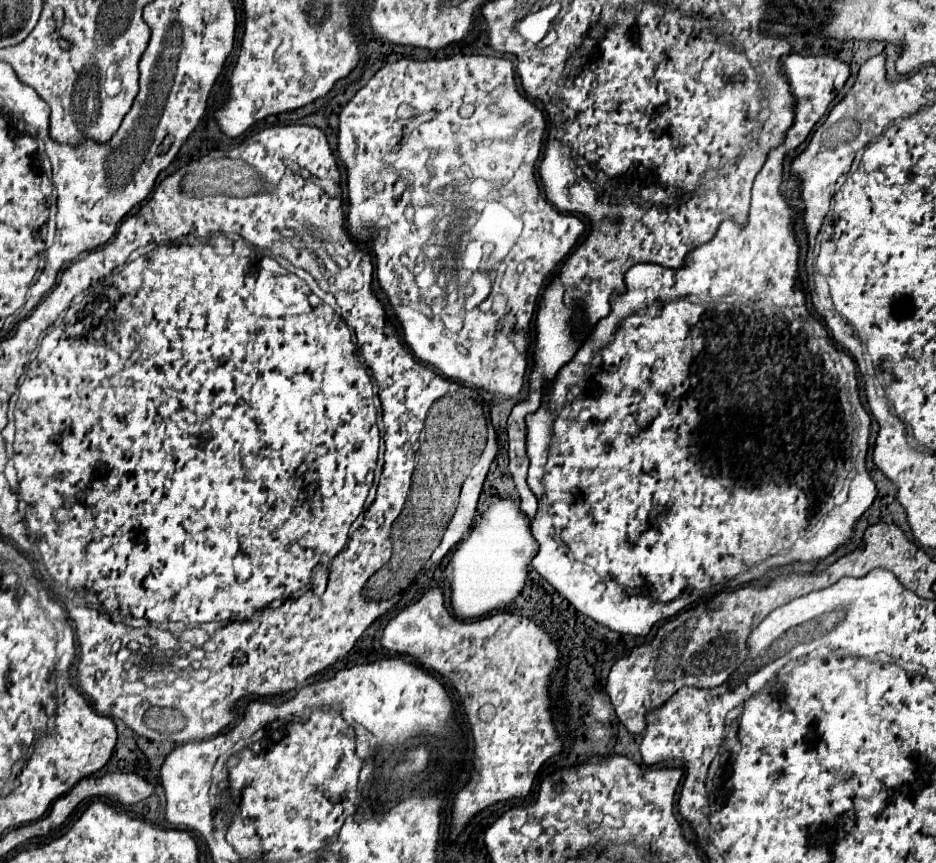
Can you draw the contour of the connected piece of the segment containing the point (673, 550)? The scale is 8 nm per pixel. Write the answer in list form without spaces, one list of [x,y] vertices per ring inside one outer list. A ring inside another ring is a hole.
[[[800,54],[784,56],[782,64],[784,64],[786,76],[790,80],[790,88],[792,88],[792,92],[796,96],[796,120],[794,120],[794,126],[788,130],[784,144],[770,152],[764,168],[756,176],[756,182],[754,182],[754,188],[752,188],[750,218],[748,218],[746,228],[738,228],[732,220],[722,222],[716,236],[714,236],[714,240],[700,246],[700,248],[696,248],[694,252],[690,252],[690,256],[686,260],[686,266],[680,268],[680,270],[660,268],[658,264],[632,266],[626,272],[626,288],[628,290],[624,294],[614,294],[612,296],[610,314],[594,326],[590,338],[578,350],[574,360],[570,364],[566,364],[558,372],[556,382],[552,386],[552,392],[542,402],[542,406],[536,412],[526,416],[528,458],[530,458],[528,486],[532,488],[532,492],[538,498],[538,512],[532,518],[530,528],[532,528],[532,536],[540,544],[540,550],[532,560],[532,568],[544,580],[548,580],[576,610],[580,610],[582,614],[590,616],[592,620],[596,620],[602,626],[606,626],[606,628],[610,628],[614,632],[620,632],[620,634],[648,636],[648,632],[652,630],[652,626],[656,622],[676,616],[682,608],[686,608],[690,604],[690,596],[688,598],[678,598],[678,596],[700,590],[704,586],[704,582],[710,582],[714,586],[714,584],[720,584],[724,580],[732,580],[732,578],[738,576],[734,582],[742,586],[742,584],[762,580],[774,568],[784,568],[784,566],[790,566],[794,562],[820,562],[820,560],[828,558],[832,552],[836,552],[840,546],[846,546],[852,540],[852,532],[854,532],[856,522],[872,506],[872,502],[878,496],[876,484],[870,478],[866,467],[871,416],[860,400],[858,382],[856,382],[856,370],[854,370],[852,358],[834,346],[834,340],[830,338],[828,330],[822,326],[820,320],[818,322],[807,310],[804,291],[796,288],[798,254],[800,254],[800,246],[798,246],[796,236],[794,236],[796,208],[788,204],[788,200],[784,196],[784,190],[782,190],[784,158],[790,152],[794,152],[808,138],[814,124],[826,114],[830,102],[838,96],[838,92],[844,88],[846,80],[850,78],[850,68],[848,68],[848,64],[844,64],[842,60],[838,60],[834,56],[800,56]],[[626,310],[632,310],[632,314],[636,314],[636,316],[626,316]],[[772,352],[782,354],[782,356],[788,354],[784,358],[774,356],[774,358],[782,360],[784,368],[776,368],[776,362],[764,360],[764,354],[772,354]],[[854,438],[855,443],[861,449],[856,458],[858,466],[855,466],[855,475],[852,484],[850,484],[848,500],[840,506],[836,505],[833,500],[834,496],[836,496],[836,490],[838,490],[838,486],[842,482],[844,464],[848,460],[848,450],[850,450]],[[560,540],[568,546],[564,556],[562,556],[562,546],[564,544],[560,544]],[[620,584],[624,588],[630,588],[630,590],[638,592],[638,594],[648,594],[652,598],[656,598],[658,602],[654,602],[654,600],[650,600],[646,596],[628,596]]]

